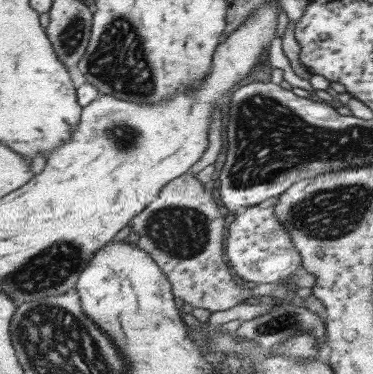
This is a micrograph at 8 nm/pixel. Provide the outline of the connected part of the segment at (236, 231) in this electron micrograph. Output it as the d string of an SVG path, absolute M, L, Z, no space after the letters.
M277 199L248 207L235 214L227 240L227 257L240 279L258 283L276 283L300 272L303 265L301 251L294 245L290 231L276 215Z

